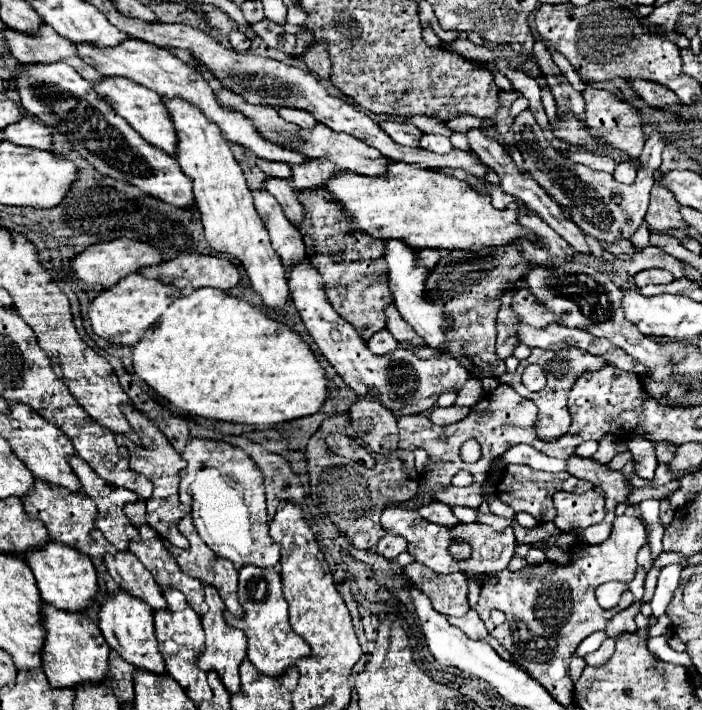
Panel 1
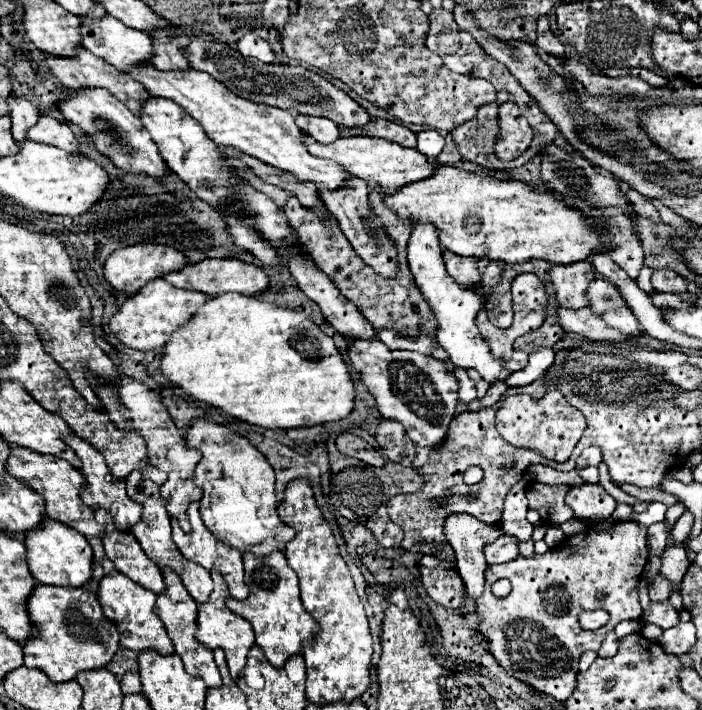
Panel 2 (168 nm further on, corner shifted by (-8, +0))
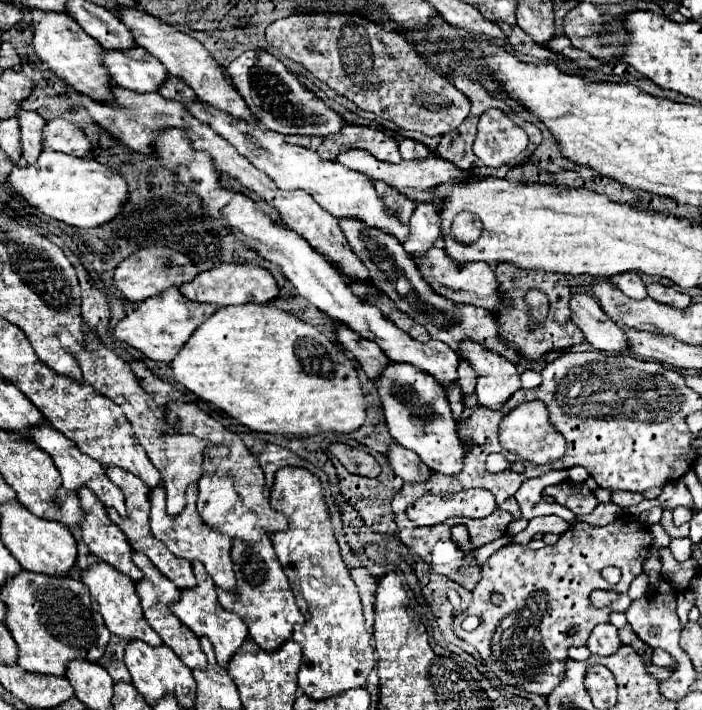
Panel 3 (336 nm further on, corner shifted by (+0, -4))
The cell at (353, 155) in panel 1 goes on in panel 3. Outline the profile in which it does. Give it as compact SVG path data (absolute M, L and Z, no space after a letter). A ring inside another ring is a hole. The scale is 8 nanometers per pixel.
M352 148L352 152L342 152L334 162L340 162L346 168L352 168L356 172L364 172L364 176L368 176L370 180L382 180L388 186L392 186L396 192L404 192L404 196L408 196L414 202L432 202L434 186L438 186L446 180L466 180L468 178L468 172L462 172L452 162L436 158L436 156L428 156L426 160L402 160L400 164L384 164L382 160L368 156L368 152L360 150L360 148Z

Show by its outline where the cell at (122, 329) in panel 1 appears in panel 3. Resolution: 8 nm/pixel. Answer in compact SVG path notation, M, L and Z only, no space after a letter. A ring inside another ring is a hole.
M168 288L156 296L150 296L144 302L138 302L136 308L126 314L114 328L114 336L120 342L126 342L128 346L140 350L150 360L156 362L172 362L172 358L178 354L178 350L184 346L184 342L192 336L192 332L212 314L216 312L216 304L198 304L184 298L178 288Z

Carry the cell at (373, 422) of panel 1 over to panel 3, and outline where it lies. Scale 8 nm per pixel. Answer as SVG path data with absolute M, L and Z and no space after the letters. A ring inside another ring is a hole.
M390 444L386 458L394 474L406 482L424 482L430 476L430 468L416 456L416 452L404 450L400 444Z

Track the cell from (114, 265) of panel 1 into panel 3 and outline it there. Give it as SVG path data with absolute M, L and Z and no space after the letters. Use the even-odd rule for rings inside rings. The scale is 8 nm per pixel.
M144 248L138 250L134 254L130 254L124 262L120 262L114 270L114 286L122 292L122 296L130 302L142 302L148 296L156 296L160 294L164 288L170 286L178 286L184 282L190 282L200 270L180 252L172 250L172 248Z

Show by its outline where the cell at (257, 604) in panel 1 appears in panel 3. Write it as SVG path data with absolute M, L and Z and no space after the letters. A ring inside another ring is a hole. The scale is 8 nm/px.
M260 532L260 538L252 544L236 540L232 544L232 562L236 572L236 590L226 592L218 590L218 602L224 610L240 614L244 624L250 630L250 638L266 652L278 650L292 636L294 624L302 624L304 616L300 614L294 594L290 592L288 578L276 558L274 546L266 532Z

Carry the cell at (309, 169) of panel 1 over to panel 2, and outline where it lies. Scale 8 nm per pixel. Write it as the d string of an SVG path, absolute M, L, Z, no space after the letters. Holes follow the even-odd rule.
M352 176L352 188L342 188L340 192L324 192L324 188L320 188L320 198L324 200L328 212L332 212L334 220L338 222L340 230L344 232L344 236L348 238L348 242L352 244L356 254L370 268L374 268L376 274L380 274L384 278L394 278L398 272L398 250L396 250L396 244L392 242L392 238L388 236L384 224L374 216L374 212L370 208L366 182Z

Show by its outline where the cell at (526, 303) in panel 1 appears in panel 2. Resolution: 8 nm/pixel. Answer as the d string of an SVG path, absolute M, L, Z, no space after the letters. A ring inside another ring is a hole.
M558 308L558 320L566 332L580 334L590 340L612 340L612 344L622 344L630 340L630 336L626 336L624 332L604 324L604 320L596 312L592 312L592 308L582 308L580 312Z

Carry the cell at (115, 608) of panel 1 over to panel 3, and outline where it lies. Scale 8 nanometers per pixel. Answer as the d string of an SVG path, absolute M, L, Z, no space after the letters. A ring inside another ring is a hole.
M100 562L100 564L94 564L94 566L90 566L88 570L82 572L82 582L90 590L92 606L102 614L106 628L114 636L118 636L118 638L122 638L126 642L130 642L130 640L142 640L142 642L146 642L150 646L160 646L162 644L162 638L158 636L158 632L154 628L150 628L150 624L146 622L146 618L142 616L140 600L138 600L134 582L130 578L126 578L120 572L116 572L110 564Z

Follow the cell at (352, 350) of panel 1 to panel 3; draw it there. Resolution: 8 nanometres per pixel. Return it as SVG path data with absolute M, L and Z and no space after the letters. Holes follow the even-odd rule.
M388 364L380 380L374 382L378 398L382 402L382 412L390 436L404 448L414 450L420 460L430 468L442 474L456 474L462 468L464 448L456 434L456 420L452 418L450 404L444 388L432 380L426 372L412 368L412 364Z

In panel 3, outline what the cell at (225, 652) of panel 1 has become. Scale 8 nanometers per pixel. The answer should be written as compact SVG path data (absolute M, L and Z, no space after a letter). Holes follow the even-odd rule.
M196 562L192 564L194 566L194 574L196 574L196 588L192 590L182 590L182 596L180 596L180 602L172 606L172 612L180 618L182 624L186 624L186 628L190 628L198 638L206 636L214 650L216 650L216 660L222 668L228 666L230 658L236 654L236 650L246 642L248 638L248 628L246 624L242 622L240 616L224 610L218 600L216 600L216 586L214 586L214 580L208 576L204 564Z

